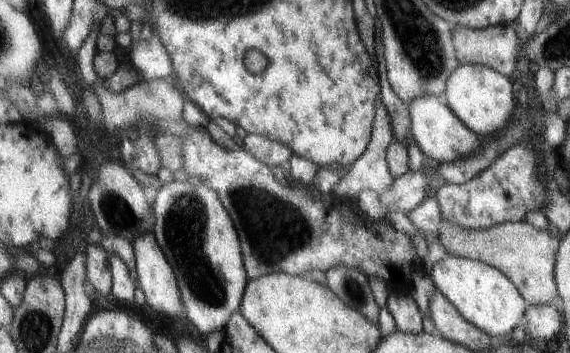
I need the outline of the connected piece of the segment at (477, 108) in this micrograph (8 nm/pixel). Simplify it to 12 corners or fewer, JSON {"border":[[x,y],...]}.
{"border":[[460,66],[445,100],[483,140],[516,111],[514,83],[497,68]]}

